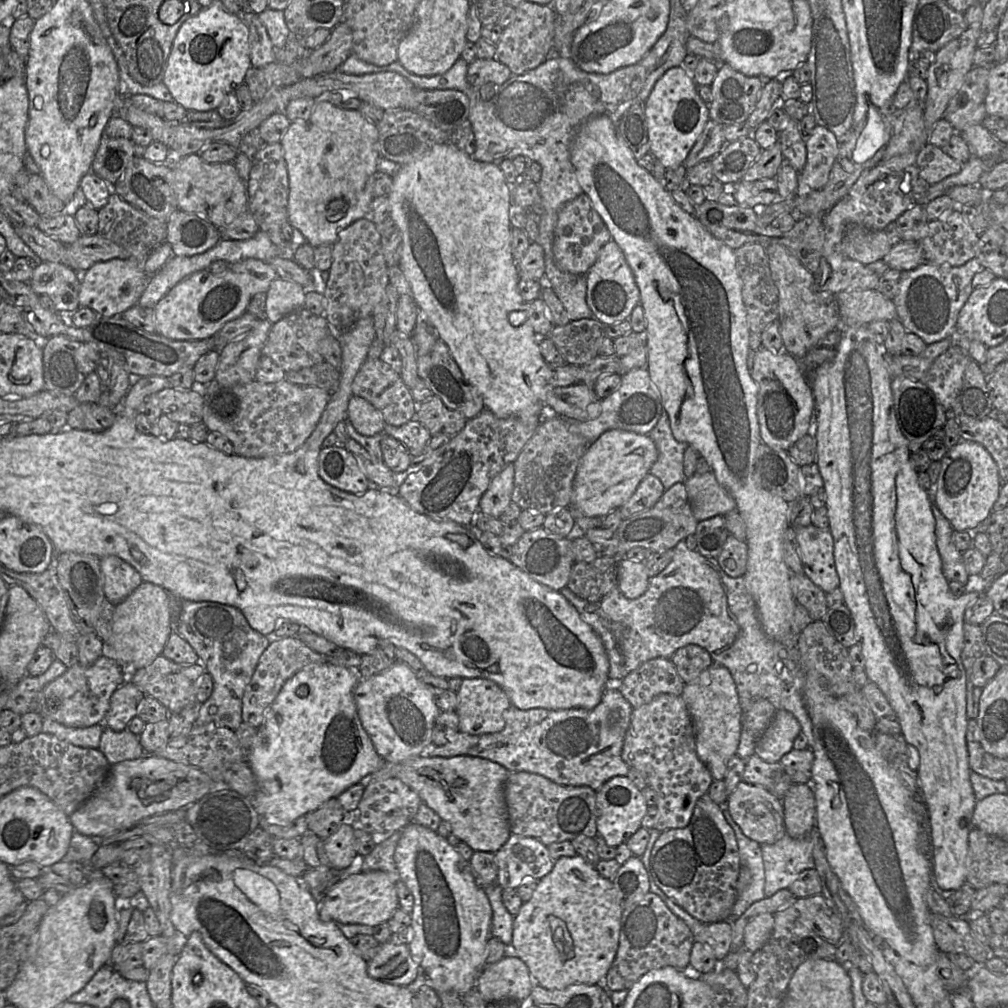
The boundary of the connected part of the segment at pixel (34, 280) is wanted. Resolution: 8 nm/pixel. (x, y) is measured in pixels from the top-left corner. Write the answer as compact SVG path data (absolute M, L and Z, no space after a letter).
M43 262L37 265L28 285L37 295L49 296L60 316L80 308L78 293L85 271L74 271L64 264Z

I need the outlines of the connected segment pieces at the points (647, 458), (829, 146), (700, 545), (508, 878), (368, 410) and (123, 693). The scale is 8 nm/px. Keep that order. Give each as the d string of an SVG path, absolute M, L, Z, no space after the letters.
M612 429L589 443L573 481L571 505L588 517L603 518L620 509L632 496L658 458L657 448L649 435Z
M816 125L805 136L807 159L804 168L798 172L798 186L800 190L820 190L828 182L833 163L838 158L840 142L833 132L824 126Z
M723 515L698 521L694 533L697 542L696 550L705 557L716 558L729 535Z
M511 833L506 843L495 853L498 865L497 884L504 889L517 889L526 880L540 880L553 869L555 861L548 847L533 837Z
M354 395L348 402L347 420L363 436L384 432L386 424L380 411L364 398Z
M125 680L111 695L110 707L104 717L103 723L105 727L109 727L114 731L122 731L127 727L133 717L137 715L141 701L144 699L144 694L129 680Z

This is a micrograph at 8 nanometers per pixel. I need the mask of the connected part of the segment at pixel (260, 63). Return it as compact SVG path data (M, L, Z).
M241 11L241 20L249 29L250 57L252 67L261 69L275 62L274 46L265 26L259 20L258 14Z

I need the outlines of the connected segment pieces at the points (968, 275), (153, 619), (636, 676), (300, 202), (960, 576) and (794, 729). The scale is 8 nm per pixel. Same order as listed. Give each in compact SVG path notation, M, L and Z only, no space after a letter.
M977 258L961 266L923 263L915 269L901 271L898 291L892 299L904 328L929 345L950 338L956 331L959 312L973 291L972 279L985 267Z
M143 581L129 596L116 605L111 636L104 644L103 655L114 659L122 666L123 672L143 668L162 654L173 632L170 595L164 588Z
M657 657L642 663L617 685L624 698L636 709L660 694L681 695L685 683L671 659Z
M316 101L310 118L291 122L281 139L287 165L289 195L288 222L298 229L312 247L333 245L338 233L358 219L369 217L374 198L379 132L374 122L358 109L344 109L329 101Z
M929 496L931 508L935 517L936 545L942 561L942 572L948 581L958 581L965 585L969 581L962 552L952 541L952 526L935 504L935 498Z
M777 710L773 720L755 743L754 754L768 763L779 762L793 749L795 738L801 733L795 716L787 710Z

